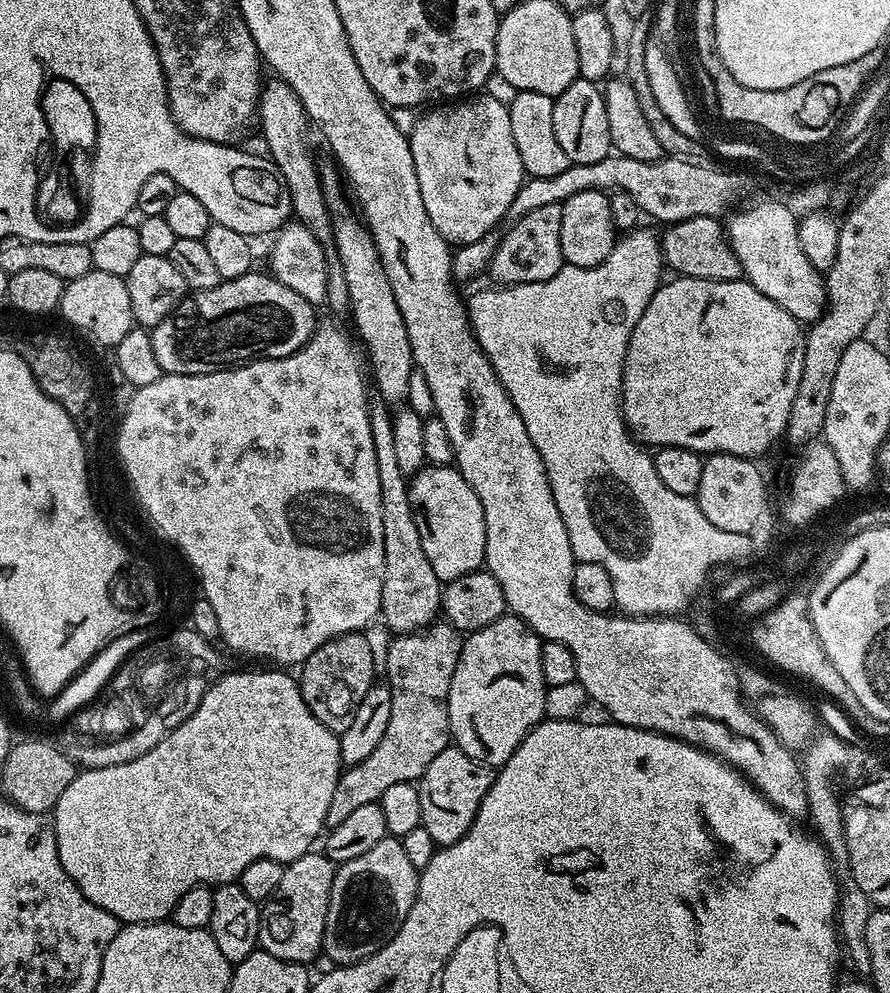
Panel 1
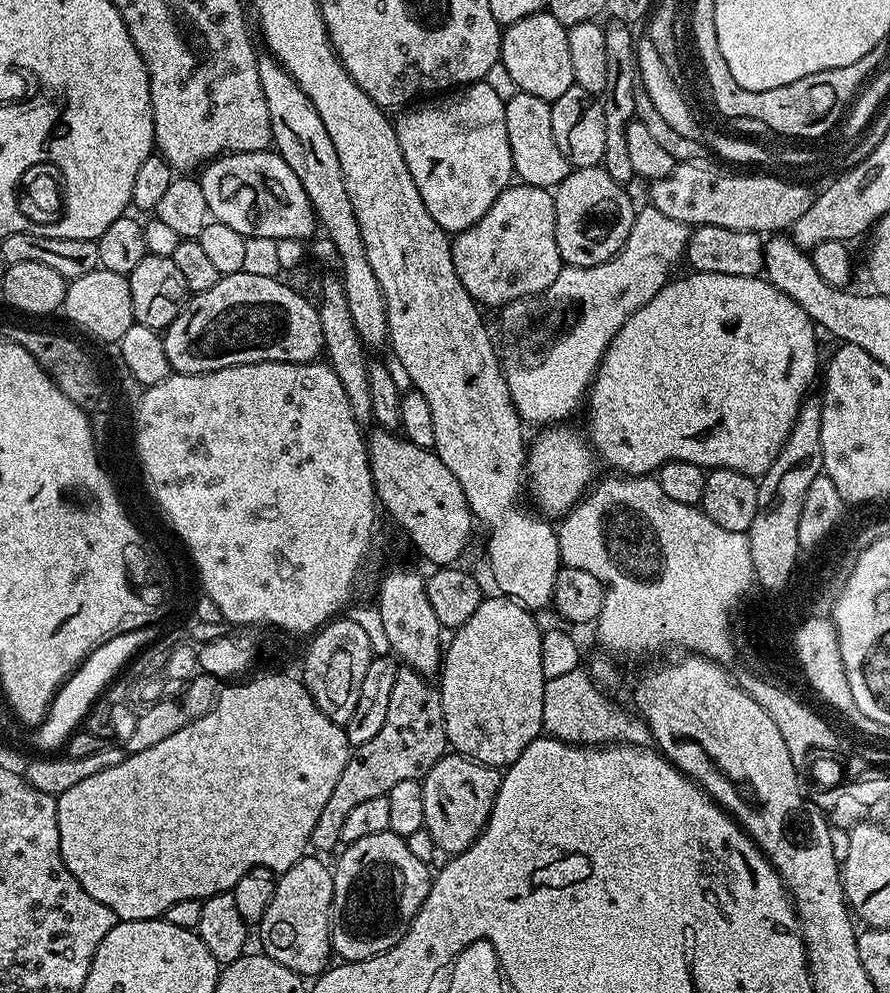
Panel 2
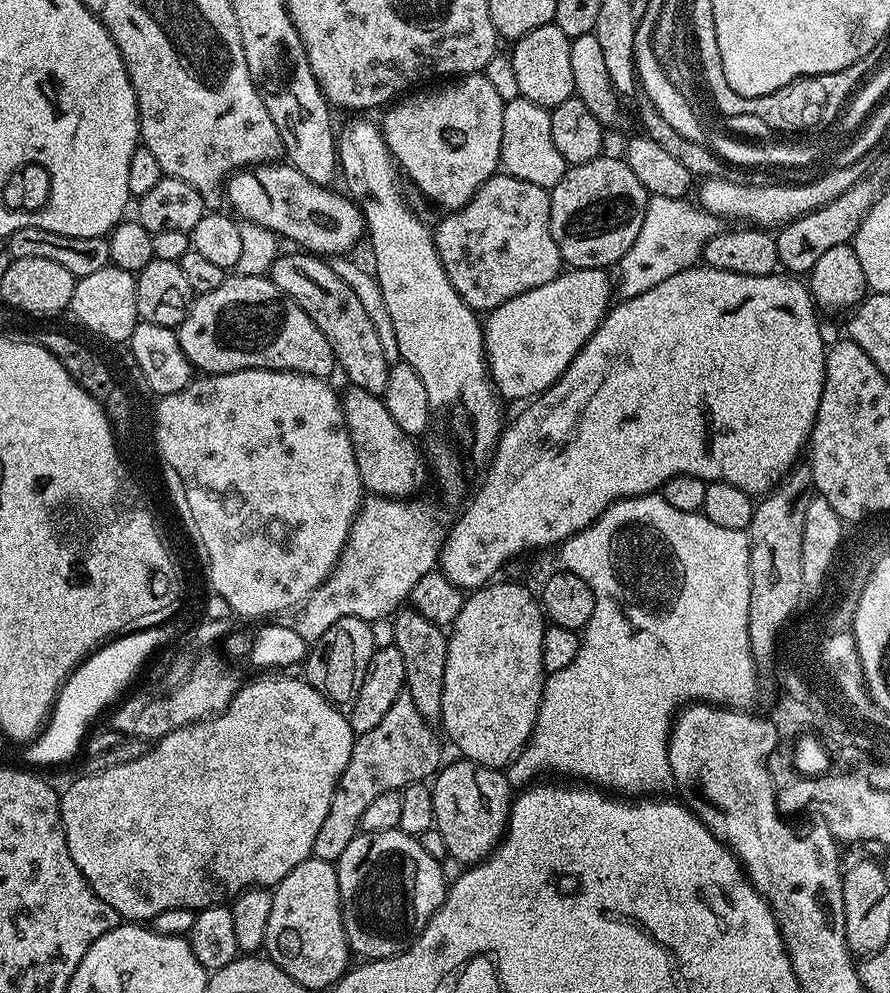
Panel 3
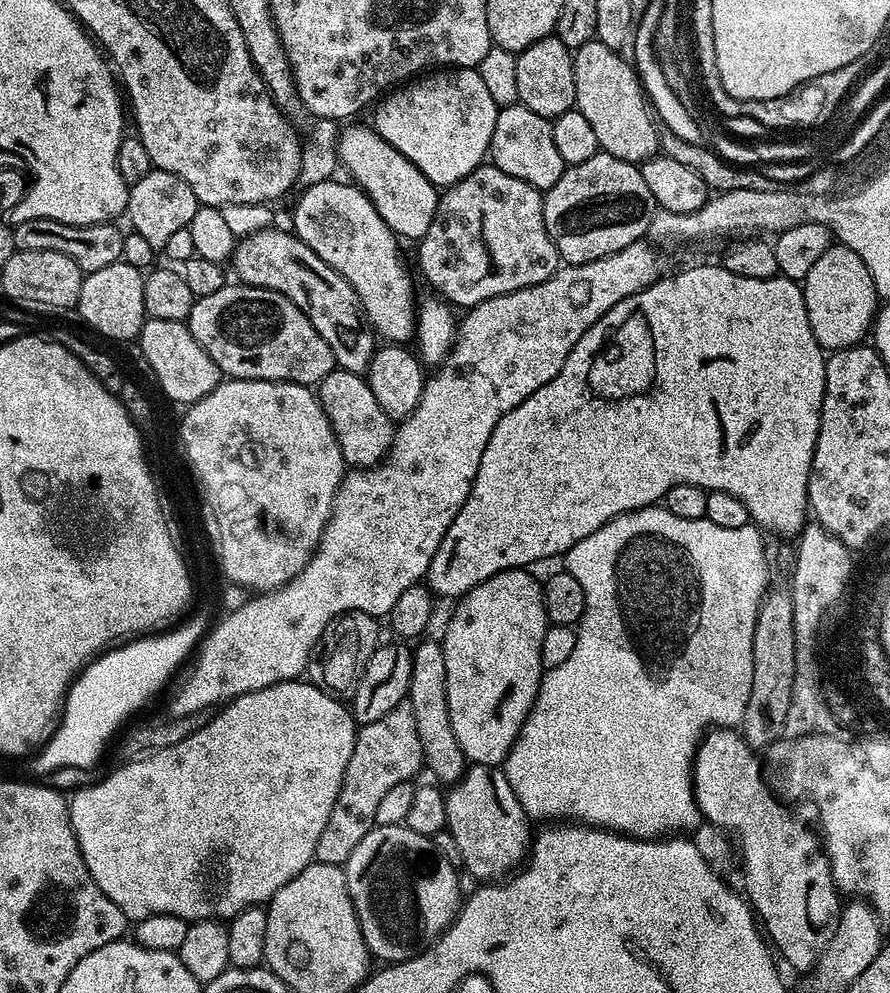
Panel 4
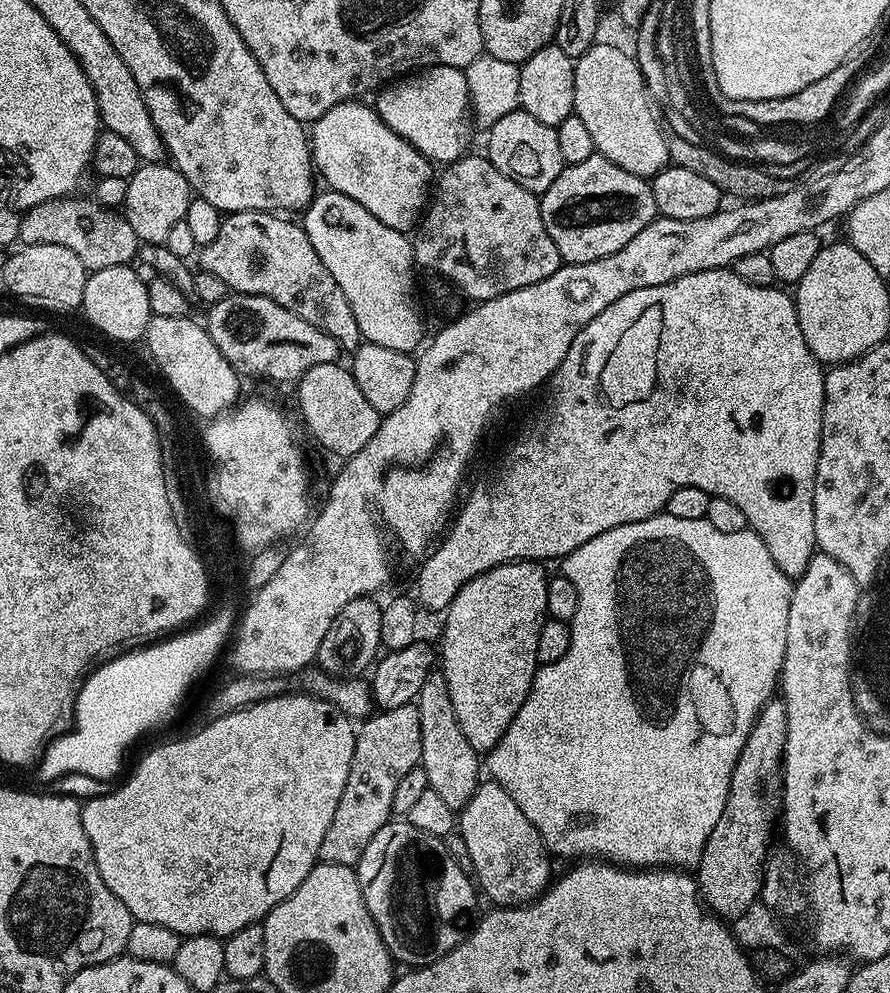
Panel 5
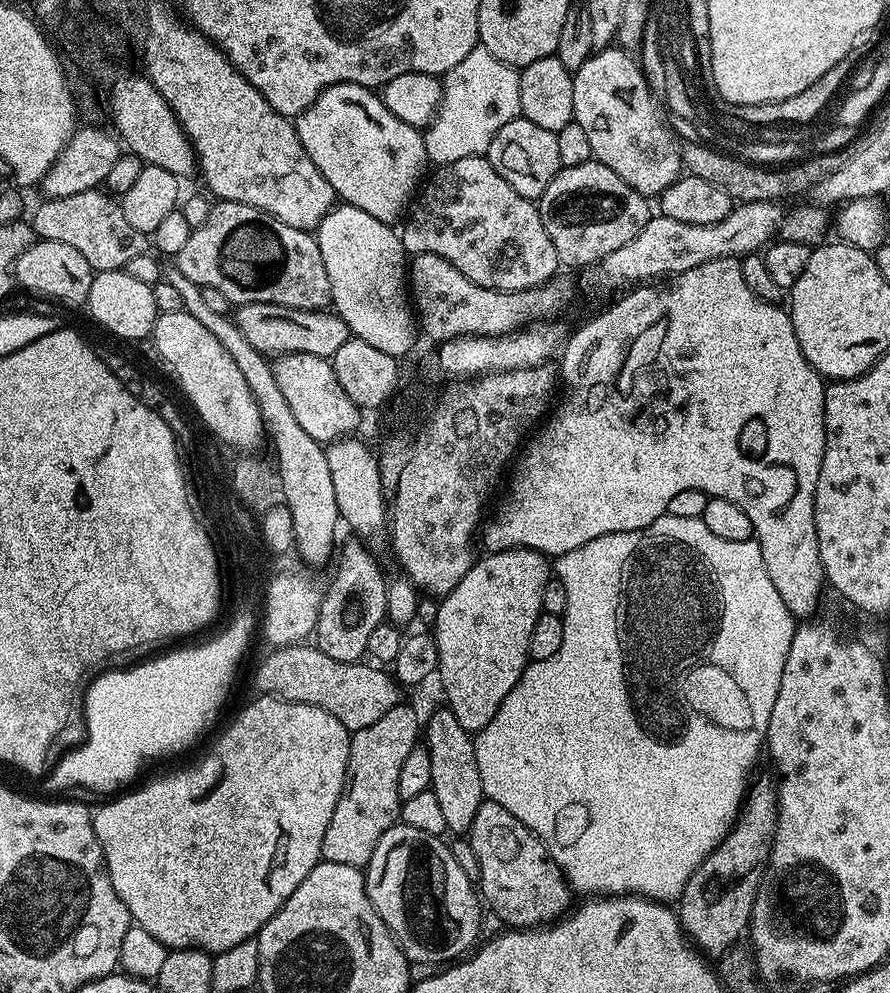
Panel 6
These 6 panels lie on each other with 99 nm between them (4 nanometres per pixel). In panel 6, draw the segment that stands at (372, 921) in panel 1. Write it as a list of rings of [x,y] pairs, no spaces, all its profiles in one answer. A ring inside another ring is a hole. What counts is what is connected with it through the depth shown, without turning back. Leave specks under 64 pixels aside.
[[[398,822],[393,828],[386,830],[386,834],[382,834],[378,846],[374,846],[374,854],[367,868],[363,869],[364,889],[374,910],[396,939],[397,946],[414,963],[447,965],[463,957],[477,943],[476,935],[480,932],[481,897],[470,878],[462,874],[462,866],[454,862],[451,847],[447,843],[443,844],[444,842],[439,836],[425,834],[422,830],[414,830],[414,826]]]

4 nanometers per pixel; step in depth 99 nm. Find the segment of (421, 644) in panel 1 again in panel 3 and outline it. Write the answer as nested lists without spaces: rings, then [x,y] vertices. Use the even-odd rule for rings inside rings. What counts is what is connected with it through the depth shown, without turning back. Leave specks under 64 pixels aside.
[[[405,690],[398,694],[398,698],[394,698],[394,706],[386,710],[382,722],[378,722],[374,730],[359,733],[353,739],[350,762],[346,762],[346,770],[342,770],[330,810],[326,810],[326,818],[314,838],[312,856],[315,859],[335,862],[342,858],[346,846],[350,846],[360,832],[362,814],[366,814],[374,798],[387,792],[400,792],[408,784],[419,784],[435,777],[442,759],[440,744],[432,728],[433,725],[424,720],[422,714],[418,714],[414,698],[410,698]]]

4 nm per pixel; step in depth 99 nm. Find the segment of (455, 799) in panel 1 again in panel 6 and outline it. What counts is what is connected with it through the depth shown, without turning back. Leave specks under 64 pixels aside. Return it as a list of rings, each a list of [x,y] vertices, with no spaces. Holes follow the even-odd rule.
[[[485,799],[474,814],[470,829],[474,854],[480,863],[479,895],[483,903],[492,907],[500,920],[505,920],[509,929],[539,928],[563,917],[573,907],[573,889],[564,871],[553,862],[546,846],[510,810],[502,810],[493,800]]]

